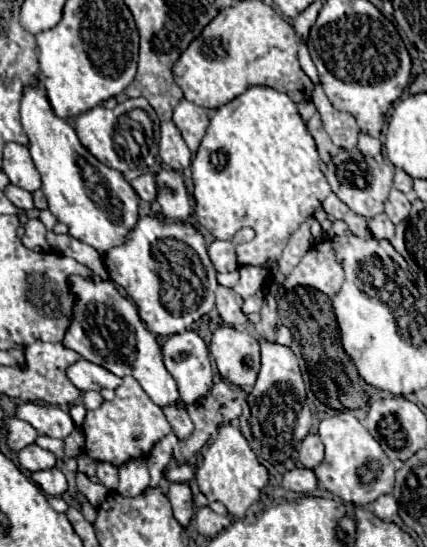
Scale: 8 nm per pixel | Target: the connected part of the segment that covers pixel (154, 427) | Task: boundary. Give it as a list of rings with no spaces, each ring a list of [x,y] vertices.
[[[125,376],[123,384],[115,390],[115,398],[111,402],[103,402],[97,410],[87,412],[83,432],[85,452],[93,460],[103,460],[113,466],[121,466],[125,460],[147,456],[157,440],[171,434],[171,428],[163,410],[153,404],[153,400],[145,394],[139,382],[133,376]]]

